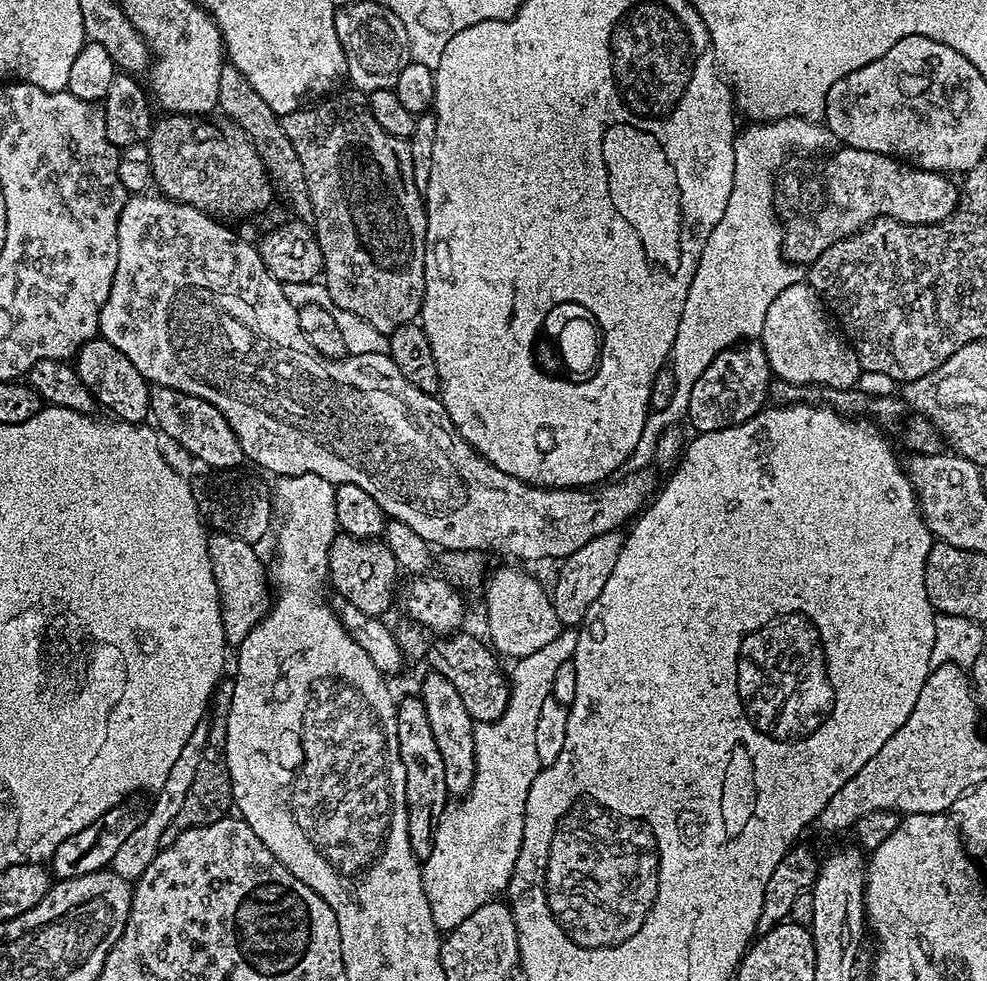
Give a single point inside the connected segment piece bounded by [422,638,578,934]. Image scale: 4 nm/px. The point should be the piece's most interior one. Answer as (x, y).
(475, 850)

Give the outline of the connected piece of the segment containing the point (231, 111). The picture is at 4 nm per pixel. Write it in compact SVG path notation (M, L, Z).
M231 62L225 63L222 75L218 78L218 98L219 111L227 119L233 120L248 135L254 150L258 150L273 189L278 193L279 199L281 196L292 207L291 215L298 220L311 221L312 203L306 186L306 174L294 146L290 146L290 138L286 138L281 117L276 116L270 106L266 106L266 101L258 95L258 90L254 90L254 86L246 82L242 70L238 70Z

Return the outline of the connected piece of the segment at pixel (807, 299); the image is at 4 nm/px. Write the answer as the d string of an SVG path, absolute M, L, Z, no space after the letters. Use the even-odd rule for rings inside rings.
M806 282L786 286L786 290L770 302L758 339L766 350L773 377L788 383L842 389L853 387L857 383L855 380L862 376L855 350L838 331L820 297Z

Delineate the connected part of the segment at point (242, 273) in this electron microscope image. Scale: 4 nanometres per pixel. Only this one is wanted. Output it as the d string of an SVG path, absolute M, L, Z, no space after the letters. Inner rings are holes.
M132 194L124 203L124 209L118 218L118 270L114 270L114 286L110 286L110 298L106 298L106 306L102 306L100 311L99 335L106 342L110 342L110 346L122 350L122 354L126 354L130 362L134 362L134 370L138 370L138 374L146 377L149 385L173 388L182 394L194 394L214 405L234 430L245 457L249 461L253 460L258 467L273 472L273 477L318 474L318 478L326 478L326 482L334 485L362 486L362 490L366 490L366 494L370 494L370 498L374 498L374 502L382 506L385 517L391 518L395 523L410 526L410 530L414 530L414 534L418 534L418 538L422 538L429 546L444 548L443 550L448 552L493 548L496 552L509 552L516 560L563 562L570 554L574 554L574 550L582 550L586 542L598 538L598 534L621 529L626 520L631 521L639 516L645 505L653 499L658 488L658 480L656 484L655 478L648 470L625 471L619 478L605 483L599 490L538 488L534 484L527 484L498 470L498 466L483 460L472 449L470 442L466 442L466 438L458 434L458 430L450 422L450 414L446 414L439 395L431 396L418 390L410 382L406 382L406 378L402 378L402 370L394 366L392 357L388 354L357 356L349 354L340 360L331 360L318 354L318 350L314 350L314 346L306 342L298 309L292 305L290 298L286 298L284 285L272 277L270 270L266 270L260 257L259 247L255 243L247 244L238 233L228 229L227 223L221 222L217 217L200 208L179 204L177 200L170 200L163 194L155 195Z

